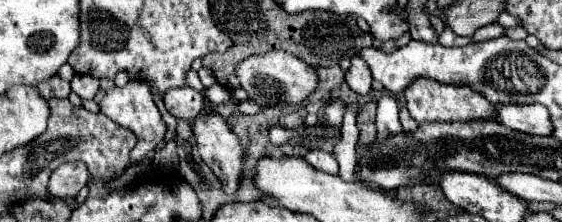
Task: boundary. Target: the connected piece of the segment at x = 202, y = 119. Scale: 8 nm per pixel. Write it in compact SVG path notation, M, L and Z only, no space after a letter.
M218 113L196 117L194 135L204 163L210 165L214 175L222 181L224 193L234 195L242 181L246 155L238 137Z

